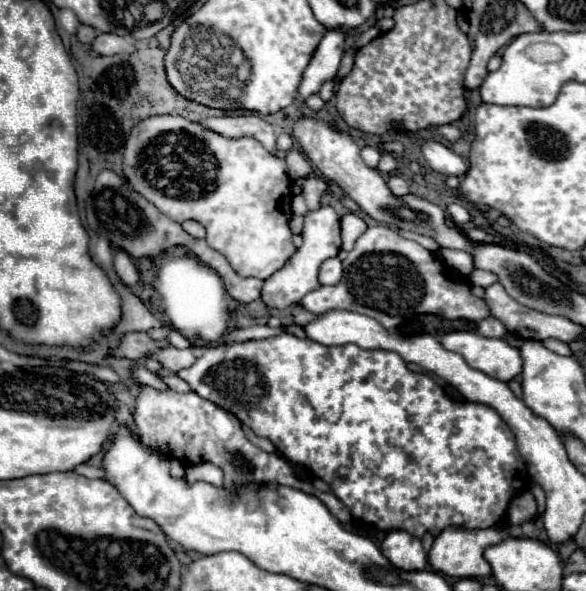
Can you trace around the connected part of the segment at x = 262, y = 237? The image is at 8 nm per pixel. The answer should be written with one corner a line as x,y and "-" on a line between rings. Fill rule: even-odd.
152,116
152,118
146,118
142,120
128,136
126,140
126,148
124,148
124,176
126,180
130,182
130,186
134,190
138,190
146,200
150,200
160,212
164,212
166,216
170,216
172,220
176,222
184,222
184,220
198,220
200,224
204,224
206,228
206,242
222,252
228,262
232,264
232,268
240,274
240,276
254,276
254,278
260,278
260,280
266,280
268,276
272,276
276,270
280,270
288,258
296,252
294,244
292,244
292,232
288,228
288,220
290,220
290,198
292,198
292,192
290,192
290,178
286,174
286,162
274,154
270,154
268,150
262,148
262,144
258,144
254,138
238,138
238,140
232,140
232,138
224,138
216,132
210,132
206,128
202,128
198,122
190,122
182,116

